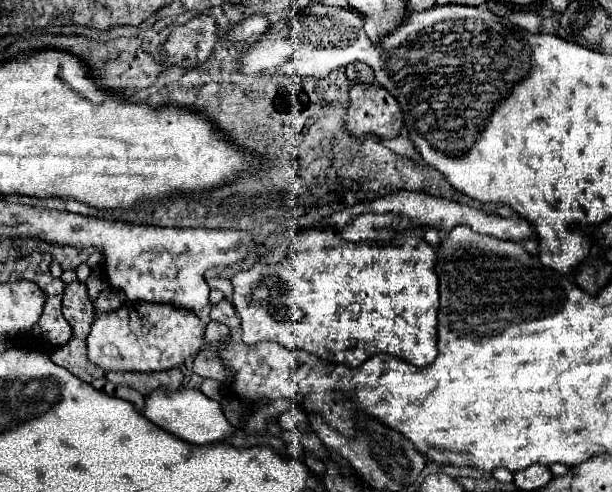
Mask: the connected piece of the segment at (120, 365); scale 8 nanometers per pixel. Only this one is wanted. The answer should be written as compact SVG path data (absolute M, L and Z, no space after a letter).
M134 301L124 307L96 315L88 333L88 359L104 371L164 371L180 367L204 347L204 323L196 313L182 307Z

